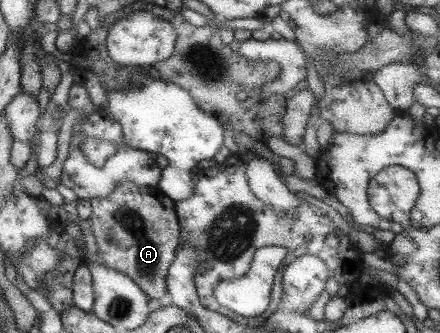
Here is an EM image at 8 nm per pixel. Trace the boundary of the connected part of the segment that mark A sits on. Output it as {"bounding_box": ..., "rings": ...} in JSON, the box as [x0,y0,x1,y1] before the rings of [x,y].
{"bounding_box":[88,181,179,300],"rings":[[[126,181],[116,183],[110,195],[94,197],[88,201],[92,209],[88,220],[99,262],[130,278],[149,300],[162,298],[167,293],[167,270],[179,244],[175,202],[157,187],[152,189]]]}

